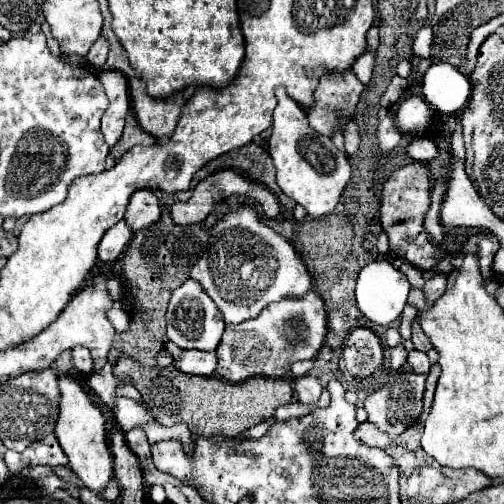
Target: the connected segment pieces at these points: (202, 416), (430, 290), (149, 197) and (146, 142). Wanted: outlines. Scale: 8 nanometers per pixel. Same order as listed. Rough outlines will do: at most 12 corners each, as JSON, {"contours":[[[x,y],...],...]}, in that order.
{"contours":[[[112,366],[164,426],[228,436],[292,402],[282,378],[230,384],[176,366]],[[446,274],[426,280],[424,296],[430,308],[446,292]],[[148,188],[130,196],[124,222],[132,234],[158,222],[158,198]],[[126,122],[122,138],[110,150],[118,160],[132,146],[152,146],[156,138],[146,134],[140,124]]]}

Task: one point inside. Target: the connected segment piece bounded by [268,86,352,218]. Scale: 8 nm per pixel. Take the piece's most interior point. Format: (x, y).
(309, 168)

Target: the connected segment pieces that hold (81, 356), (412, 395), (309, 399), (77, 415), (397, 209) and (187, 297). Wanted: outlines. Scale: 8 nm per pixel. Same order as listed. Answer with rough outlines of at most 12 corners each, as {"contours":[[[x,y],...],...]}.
{"contours":[[[72,348],[72,364],[78,372],[92,372],[88,348]],[[394,374],[364,400],[390,438],[422,414],[426,376]],[[314,376],[294,380],[300,404],[314,406],[322,386]],[[58,374],[56,438],[86,488],[110,482],[106,418]],[[414,162],[382,188],[394,256],[422,268],[446,258],[424,230],[430,168]],[[196,280],[172,292],[168,340],[212,352],[224,320]]]}

